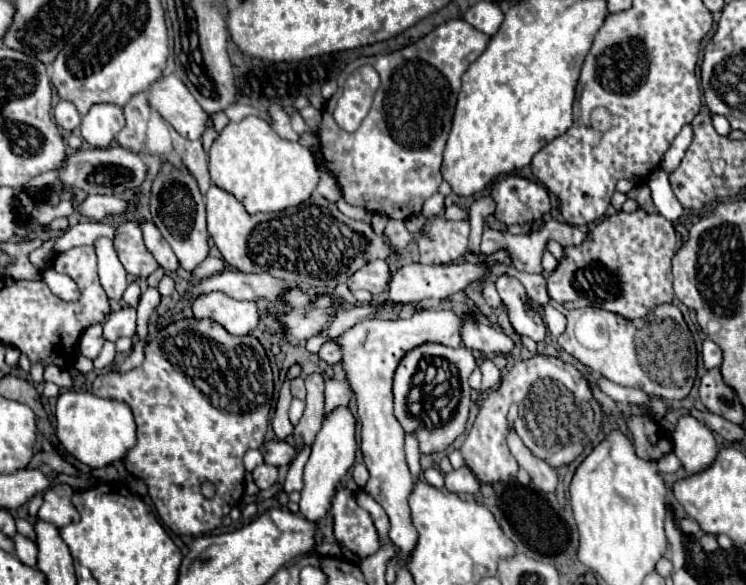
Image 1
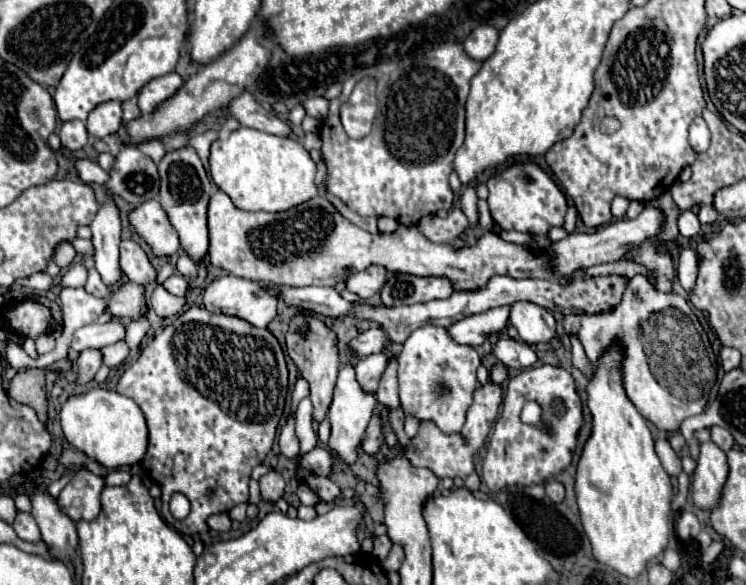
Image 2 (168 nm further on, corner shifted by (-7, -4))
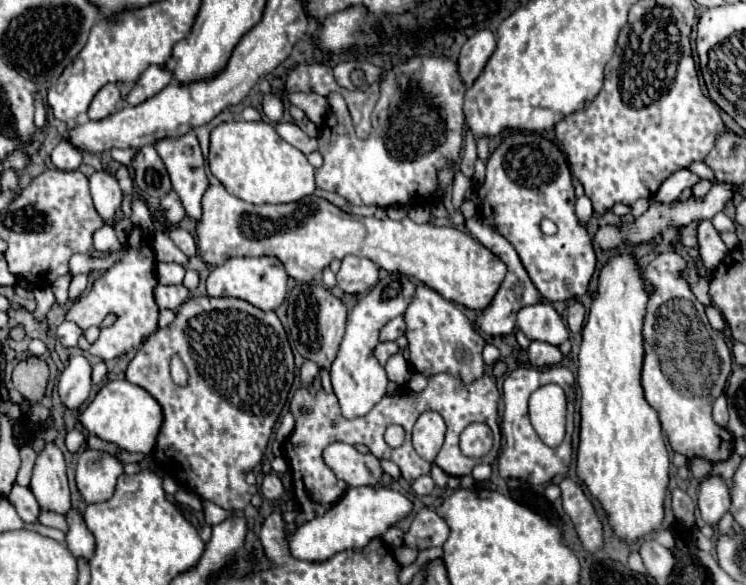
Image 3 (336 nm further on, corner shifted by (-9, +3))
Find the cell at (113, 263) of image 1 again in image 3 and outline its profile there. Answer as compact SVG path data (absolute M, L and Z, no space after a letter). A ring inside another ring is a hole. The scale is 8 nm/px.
M94 172L90 176L90 192L94 198L94 206L98 214L102 216L104 224L114 226L116 212L120 210L122 204L122 190L116 182L116 178L108 172Z

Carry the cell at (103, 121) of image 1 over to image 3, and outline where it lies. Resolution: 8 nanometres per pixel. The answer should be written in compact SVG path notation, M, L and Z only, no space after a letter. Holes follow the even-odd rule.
M106 84L92 100L90 108L88 108L88 118L90 120L104 120L110 114L116 112L120 104L120 90L116 84Z

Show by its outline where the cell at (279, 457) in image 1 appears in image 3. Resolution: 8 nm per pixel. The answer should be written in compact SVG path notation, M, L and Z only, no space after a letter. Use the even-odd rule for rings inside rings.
M332 442L322 454L326 466L348 486L376 484L380 480L380 464L372 454L360 454L354 446L344 442Z

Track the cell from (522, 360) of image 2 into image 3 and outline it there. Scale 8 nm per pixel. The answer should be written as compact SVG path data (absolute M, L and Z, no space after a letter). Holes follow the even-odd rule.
M536 340L530 342L526 354L532 366L552 366L562 360L562 352L556 346L546 344L546 342L536 342Z

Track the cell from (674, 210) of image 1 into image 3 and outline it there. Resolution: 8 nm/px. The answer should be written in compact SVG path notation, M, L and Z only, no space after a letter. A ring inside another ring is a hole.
M702 220L698 224L698 244L700 244L700 258L708 270L706 278L710 278L710 272L722 262L722 256L726 256L728 248L720 240L720 236L710 220Z

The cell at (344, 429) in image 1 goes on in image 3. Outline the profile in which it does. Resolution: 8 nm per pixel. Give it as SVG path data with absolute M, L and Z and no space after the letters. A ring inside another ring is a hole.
M384 274L378 280L378 284L348 314L346 334L340 344L340 352L330 368L334 394L338 398L342 416L346 420L366 416L374 408L374 404L386 394L388 378L386 378L384 368L374 358L374 348L378 344L378 332L388 320L402 316L408 304L414 300L414 296L416 296L416 284L412 282L412 278L404 274Z

